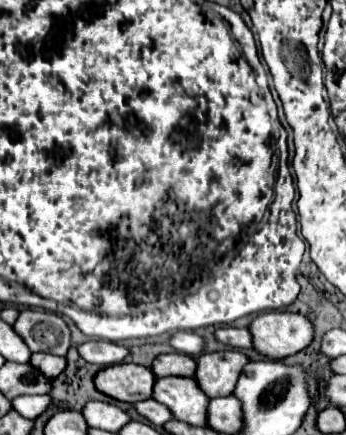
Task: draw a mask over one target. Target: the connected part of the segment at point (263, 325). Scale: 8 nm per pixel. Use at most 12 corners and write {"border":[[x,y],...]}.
{"border":[[294,312],[258,314],[252,348],[282,360],[312,342],[312,324]]}

